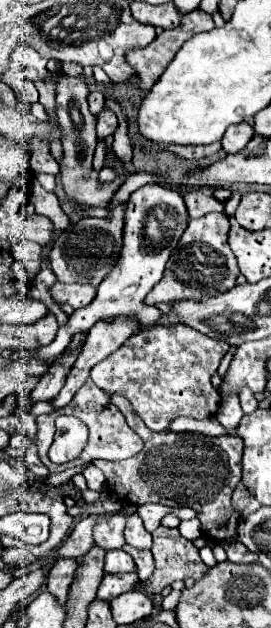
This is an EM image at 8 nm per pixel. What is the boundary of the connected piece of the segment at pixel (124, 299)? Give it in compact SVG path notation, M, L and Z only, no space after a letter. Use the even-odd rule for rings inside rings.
M147 184L135 190L129 200L127 200L127 210L125 210L125 228L123 228L123 248L119 254L119 262L107 274L107 278L97 286L97 298L85 306L75 310L67 324L59 326L59 332L55 340L49 346L43 346L33 352L37 358L55 358L55 354L61 354L71 338L83 330L89 330L97 320L101 318L115 318L115 316L135 316L139 322L151 322L151 318L159 318L159 309L149 306L145 302L145 296L151 292L151 288L163 278L165 264L171 256L171 250L177 246L179 238L183 236L185 228L189 222L189 214L183 202L183 196L175 190L161 188L159 184ZM147 218L157 218L159 220L159 236L151 236L153 232L145 230L145 220Z

